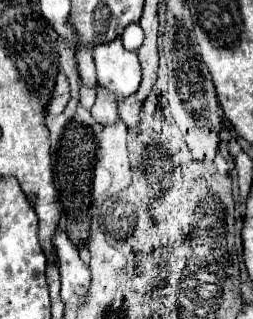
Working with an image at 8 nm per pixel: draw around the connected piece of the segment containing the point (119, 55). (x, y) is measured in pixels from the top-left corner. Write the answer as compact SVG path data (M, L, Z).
M114 38L108 44L94 46L94 60L100 86L124 98L138 90L142 80L138 52L126 50L122 46L122 38Z

